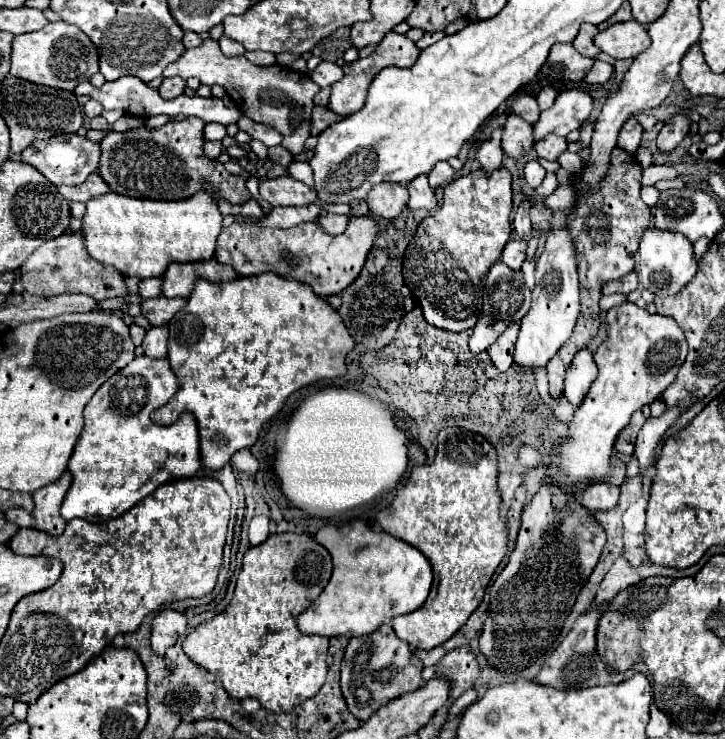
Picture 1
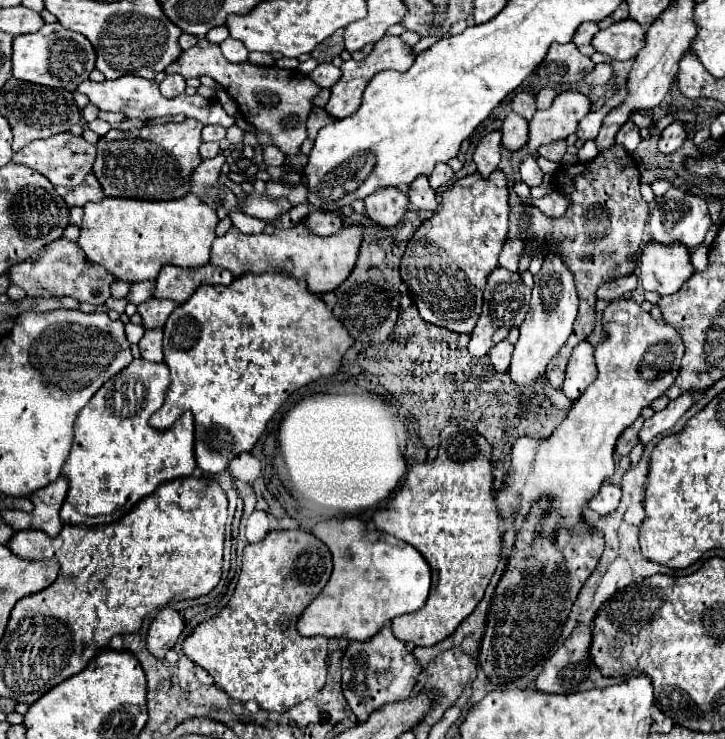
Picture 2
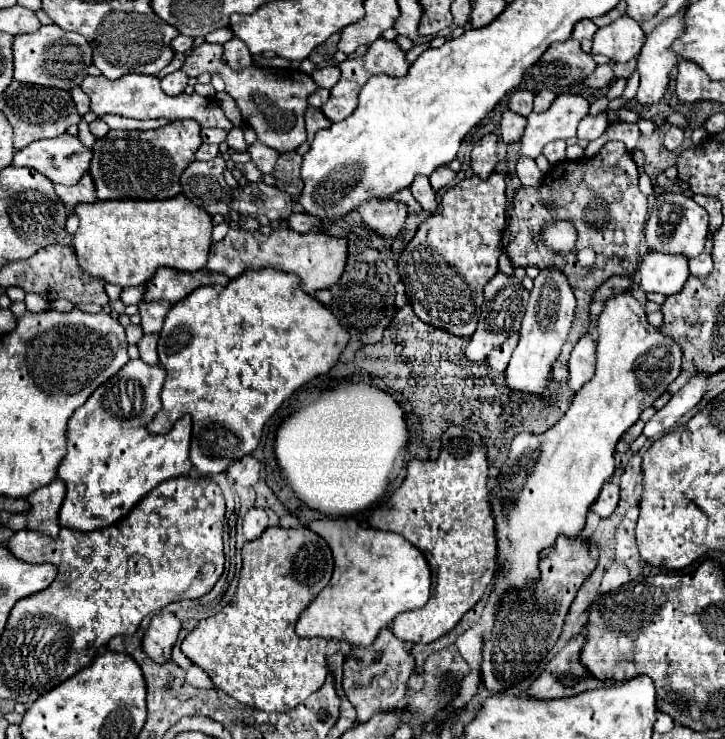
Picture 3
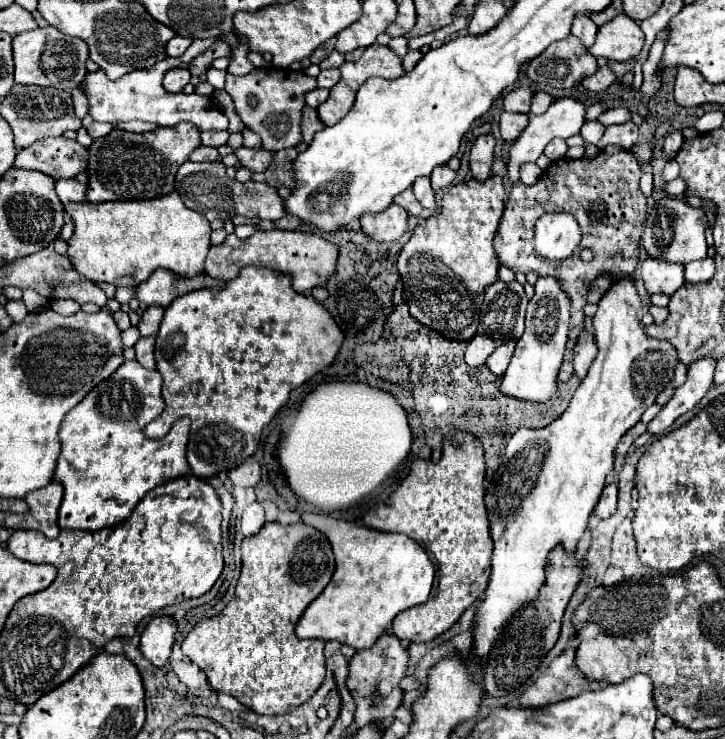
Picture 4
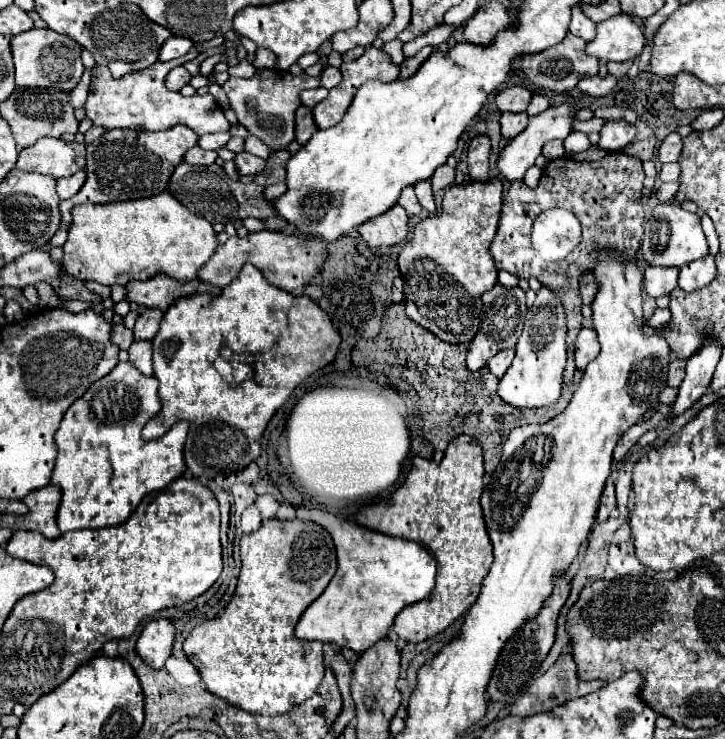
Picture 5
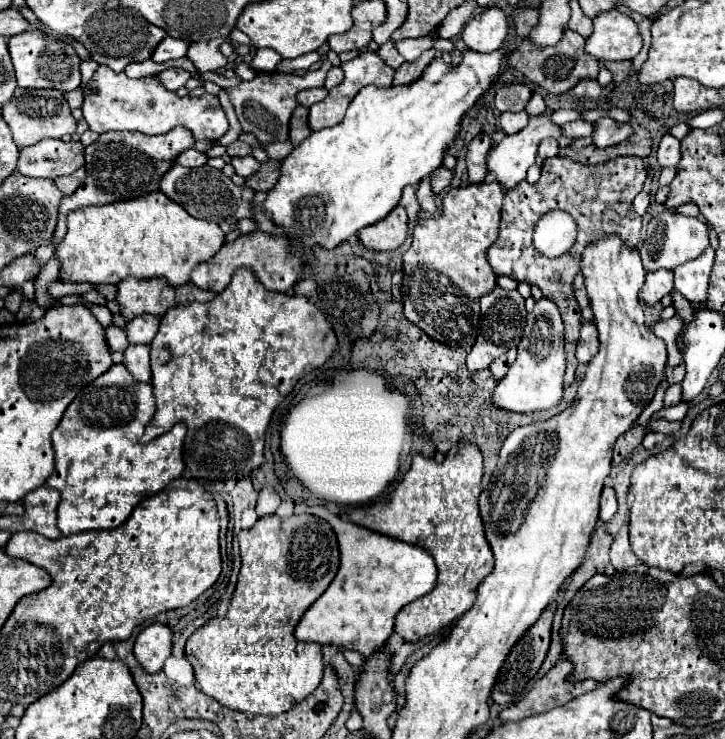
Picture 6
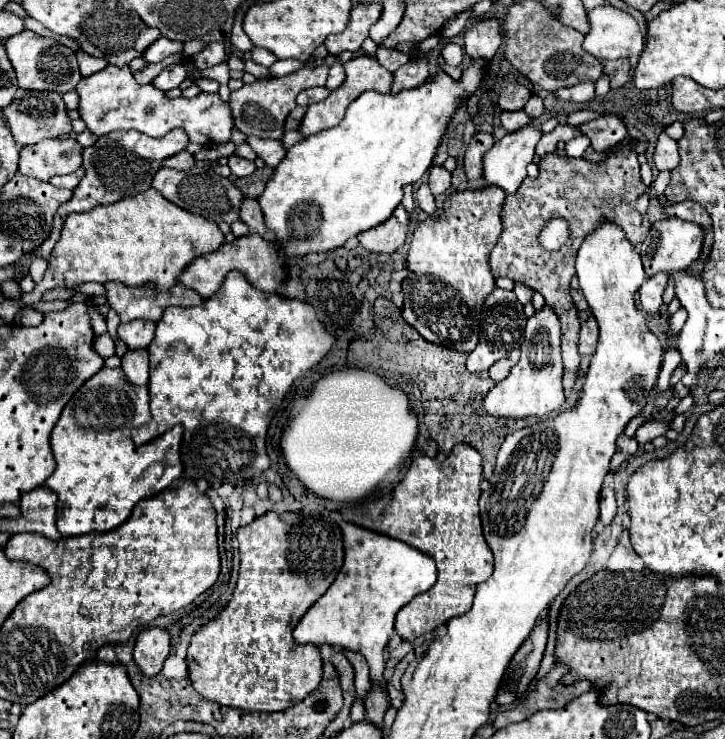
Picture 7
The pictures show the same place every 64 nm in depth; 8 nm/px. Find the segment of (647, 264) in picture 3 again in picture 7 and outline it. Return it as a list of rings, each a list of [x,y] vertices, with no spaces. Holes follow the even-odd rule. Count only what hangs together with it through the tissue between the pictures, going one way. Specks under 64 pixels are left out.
[[[660,272],[658,276],[646,278],[642,288],[638,290],[642,308],[648,312],[658,312],[658,308],[662,306],[662,294],[664,294],[666,286],[668,286],[668,274]]]

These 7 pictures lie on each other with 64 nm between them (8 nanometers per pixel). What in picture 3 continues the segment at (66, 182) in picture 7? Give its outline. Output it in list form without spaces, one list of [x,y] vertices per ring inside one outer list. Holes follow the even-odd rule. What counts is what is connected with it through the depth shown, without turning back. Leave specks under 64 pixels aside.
[[[86,172],[86,176],[80,178],[80,184],[74,184],[74,186],[62,186],[62,184],[56,184],[56,194],[62,198],[64,204],[68,206],[78,206],[78,204],[84,204],[84,202],[94,202],[98,200],[96,198],[96,188],[94,188],[94,180],[92,176]]]

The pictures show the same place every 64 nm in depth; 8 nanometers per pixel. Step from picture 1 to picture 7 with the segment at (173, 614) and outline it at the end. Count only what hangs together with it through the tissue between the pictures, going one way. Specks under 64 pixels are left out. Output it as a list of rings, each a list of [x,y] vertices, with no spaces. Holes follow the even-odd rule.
[[[146,628],[138,634],[134,646],[134,662],[146,676],[156,676],[170,654],[170,634],[166,628]]]

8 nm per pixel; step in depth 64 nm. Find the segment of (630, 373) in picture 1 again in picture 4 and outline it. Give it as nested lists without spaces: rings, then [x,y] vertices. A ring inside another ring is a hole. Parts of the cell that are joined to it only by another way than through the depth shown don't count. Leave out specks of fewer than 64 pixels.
[[[618,278],[604,298],[598,302],[598,312],[594,316],[594,332],[598,342],[598,356],[592,362],[588,376],[580,382],[574,398],[560,418],[540,430],[520,428],[510,438],[506,446],[504,464],[498,468],[492,486],[486,494],[488,520],[492,528],[494,540],[494,556],[492,556],[492,574],[484,594],[484,602],[476,612],[476,634],[472,652],[478,656],[480,664],[486,660],[496,636],[500,636],[500,628],[504,628],[504,620],[516,612],[516,608],[524,608],[536,600],[540,586],[544,584],[544,564],[548,552],[560,542],[568,554],[576,550],[578,540],[582,538],[588,518],[598,504],[598,496],[606,484],[606,476],[614,468],[614,448],[620,438],[642,418],[642,412],[656,402],[656,396],[670,386],[674,370],[678,366],[678,352],[666,340],[656,340],[646,334],[642,324],[642,304],[636,292],[636,286],[630,278]]]

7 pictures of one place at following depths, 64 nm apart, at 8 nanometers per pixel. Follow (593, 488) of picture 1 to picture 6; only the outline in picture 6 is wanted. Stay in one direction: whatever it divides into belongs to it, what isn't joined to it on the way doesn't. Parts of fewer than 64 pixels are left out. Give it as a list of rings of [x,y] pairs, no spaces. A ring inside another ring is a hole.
[[[604,486],[600,498],[600,522],[608,522],[616,514],[616,496],[612,486]]]

